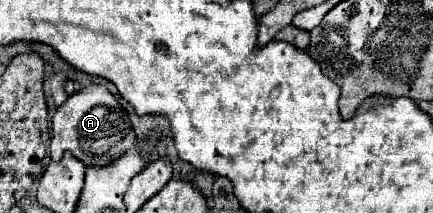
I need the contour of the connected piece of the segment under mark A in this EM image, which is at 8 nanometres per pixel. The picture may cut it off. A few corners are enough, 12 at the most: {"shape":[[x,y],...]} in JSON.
{"shape":[[102,85],[52,117],[50,157],[104,167],[138,139]]}

